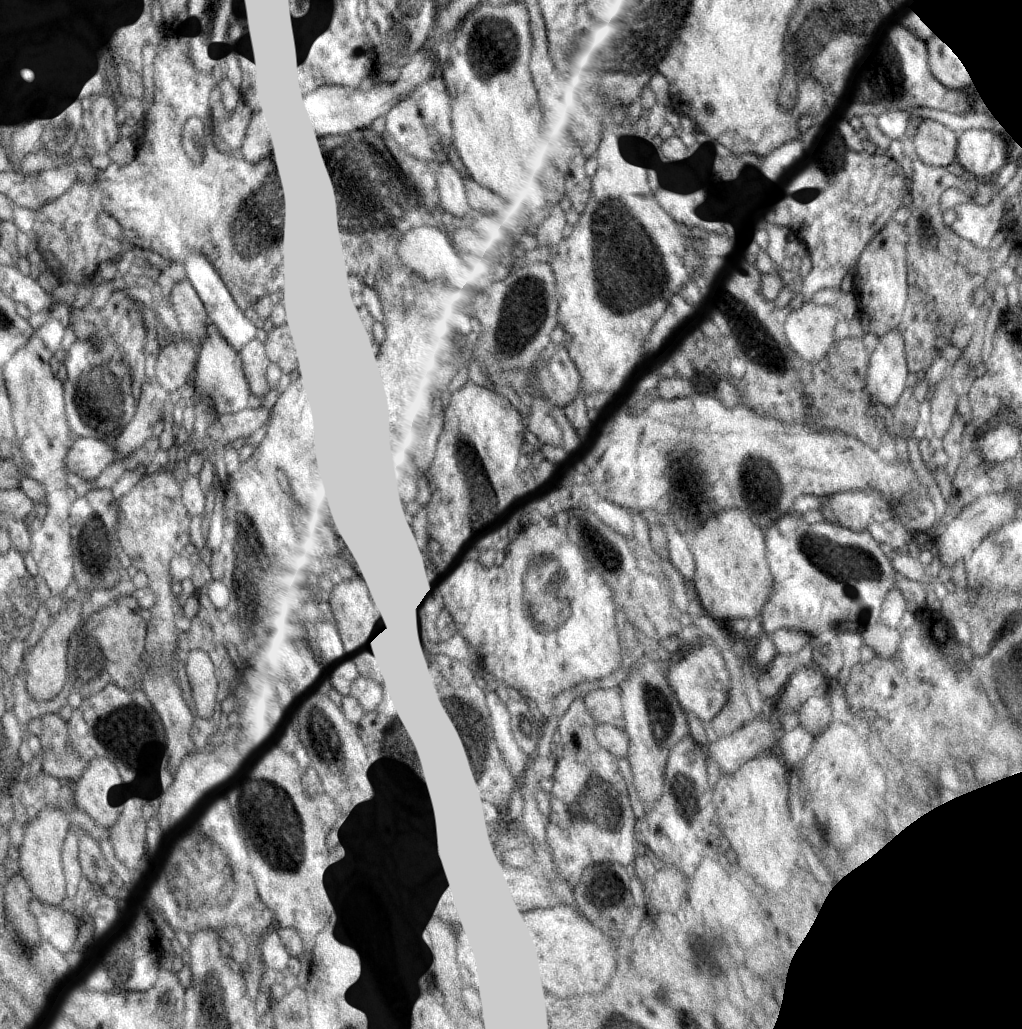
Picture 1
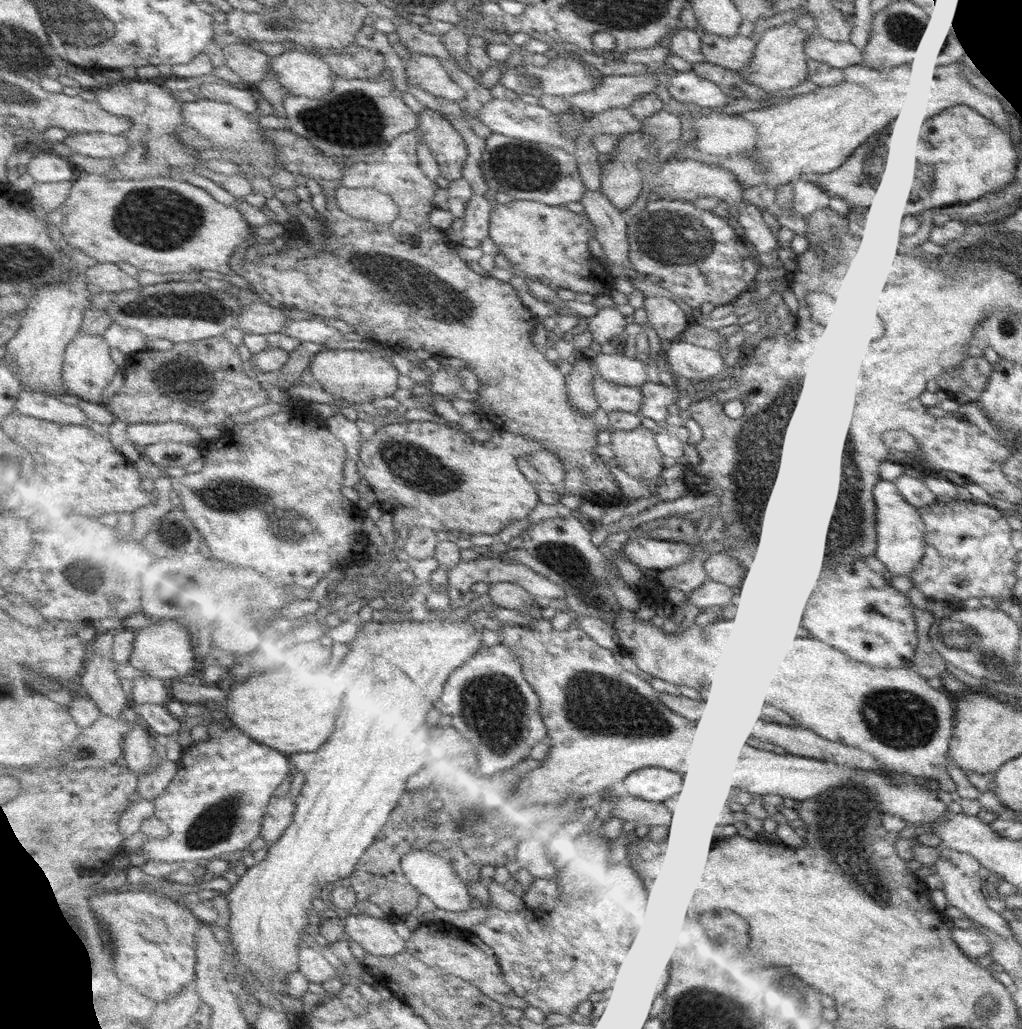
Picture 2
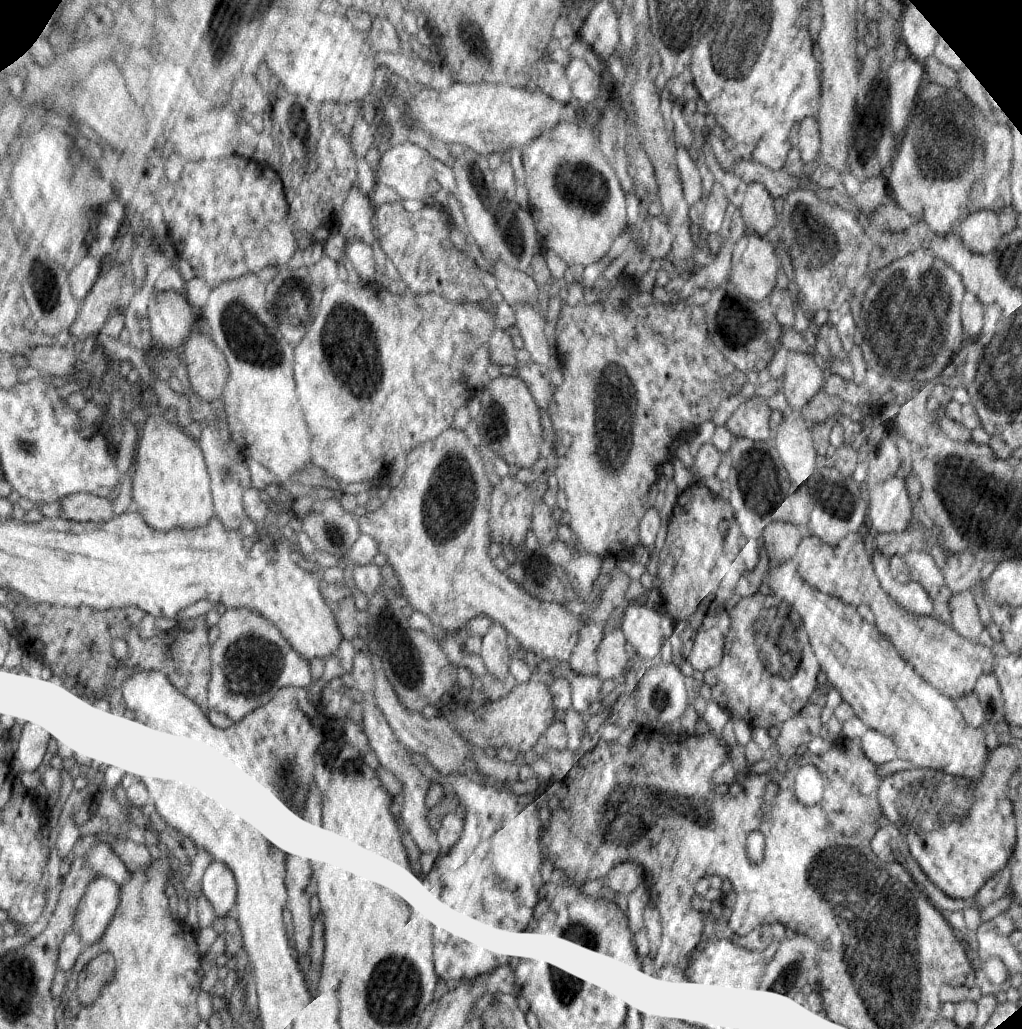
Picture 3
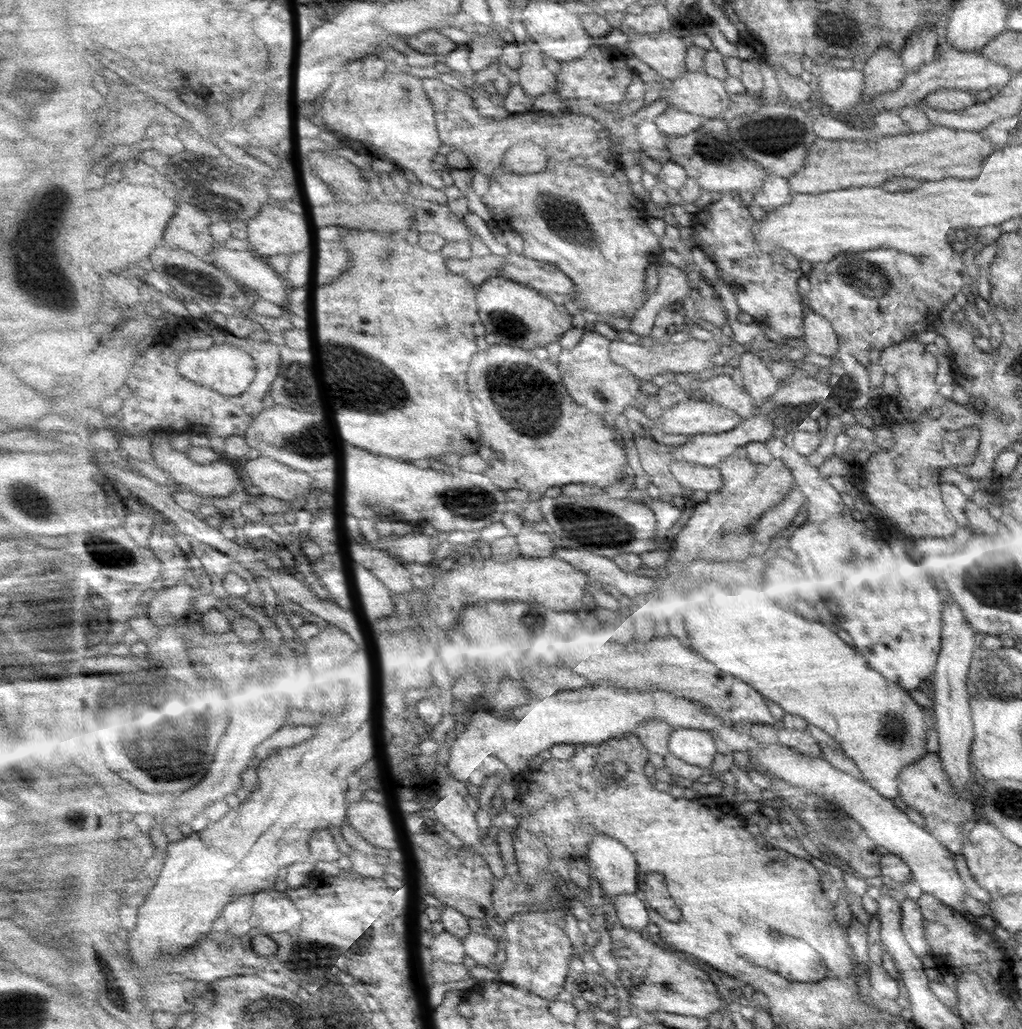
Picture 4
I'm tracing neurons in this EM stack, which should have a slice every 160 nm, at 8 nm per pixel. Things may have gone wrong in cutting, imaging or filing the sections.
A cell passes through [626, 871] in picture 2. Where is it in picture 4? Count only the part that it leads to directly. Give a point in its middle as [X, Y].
[616, 868]

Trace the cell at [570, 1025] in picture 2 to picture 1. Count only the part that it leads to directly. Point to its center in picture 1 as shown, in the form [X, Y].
[944, 270]

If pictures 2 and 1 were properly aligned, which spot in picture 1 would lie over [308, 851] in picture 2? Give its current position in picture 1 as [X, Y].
[841, 462]

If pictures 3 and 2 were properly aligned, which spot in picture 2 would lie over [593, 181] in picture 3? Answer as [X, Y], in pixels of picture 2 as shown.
[157, 200]

